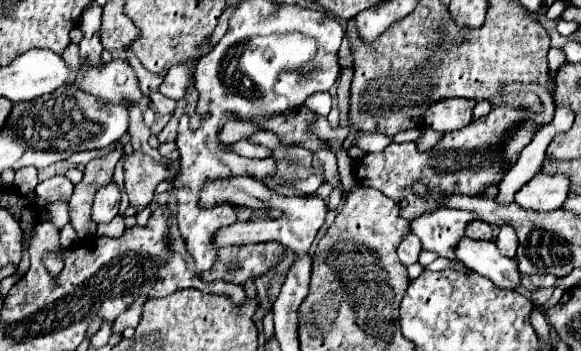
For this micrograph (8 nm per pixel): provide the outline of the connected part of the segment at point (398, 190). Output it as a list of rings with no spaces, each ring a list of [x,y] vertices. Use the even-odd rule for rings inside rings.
[[[513,83],[503,89],[503,94],[511,92],[533,91],[539,99],[543,109],[539,113],[533,113],[531,109],[515,109],[513,105],[497,105],[489,111],[489,115],[481,117],[479,121],[473,121],[469,127],[451,131],[447,137],[443,137],[431,151],[417,151],[415,143],[391,143],[381,153],[367,153],[359,163],[355,163],[357,179],[365,187],[375,187],[387,197],[391,197],[395,203],[401,205],[401,217],[407,221],[415,219],[421,213],[437,209],[437,195],[449,193],[465,193],[465,195],[481,195],[483,189],[491,183],[499,183],[503,179],[503,161],[501,161],[501,149],[499,143],[507,135],[507,129],[515,125],[515,121],[531,119],[537,125],[545,125],[551,121],[551,113],[555,109],[551,89],[539,83]],[[363,165],[363,167],[361,167]],[[415,181],[425,183],[435,195],[421,199],[411,193],[411,185]]]

